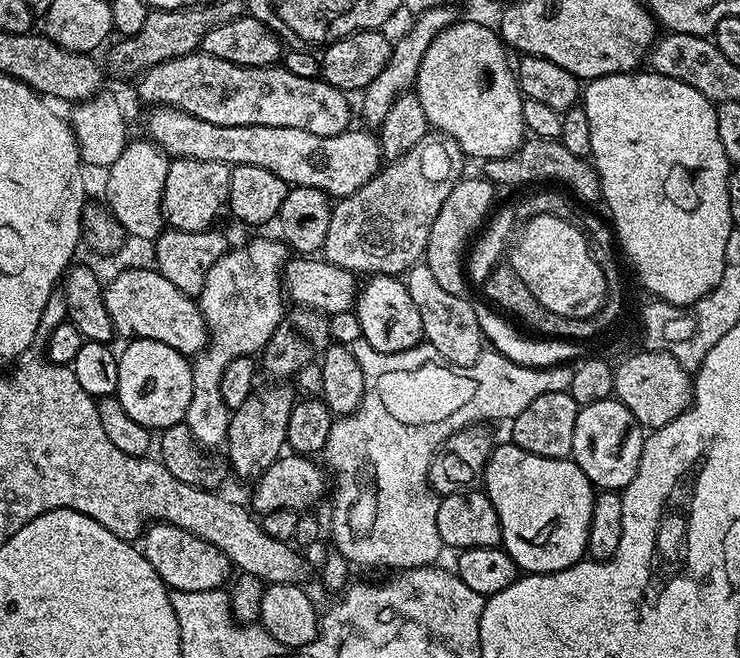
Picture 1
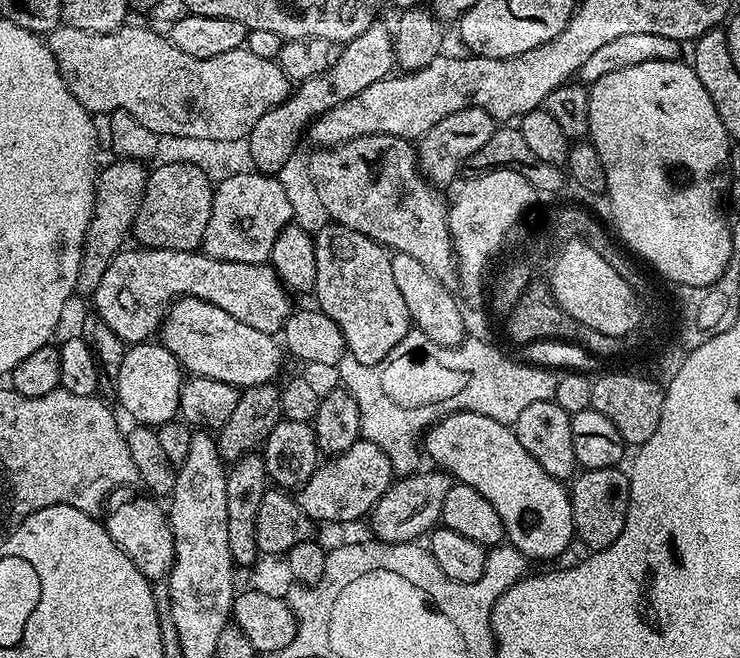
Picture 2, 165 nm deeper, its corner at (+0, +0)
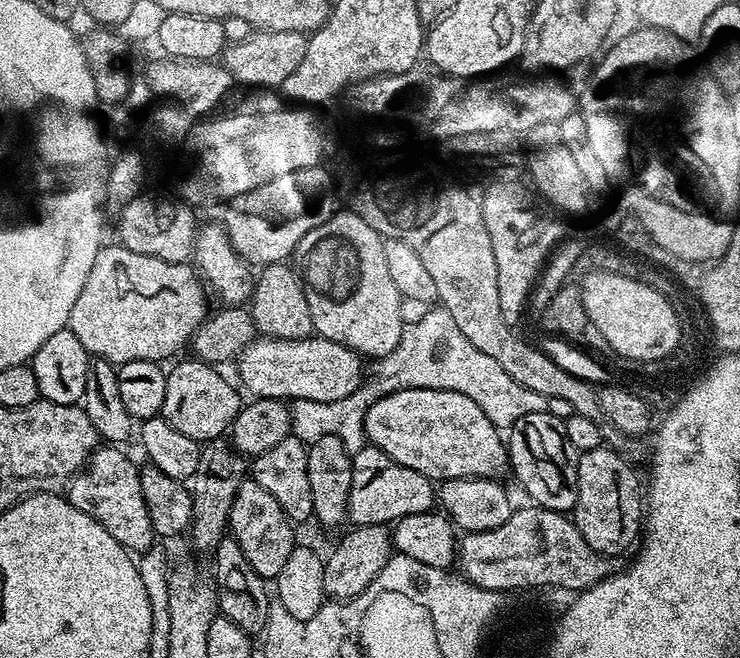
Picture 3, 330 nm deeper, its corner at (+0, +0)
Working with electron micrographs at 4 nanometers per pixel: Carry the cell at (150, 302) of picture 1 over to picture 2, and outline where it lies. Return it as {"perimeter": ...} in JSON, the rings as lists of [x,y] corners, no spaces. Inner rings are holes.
{"perimeter":[[[182,296],[168,305],[162,343],[173,352],[185,373],[214,378],[241,390],[273,383],[280,363],[286,360],[281,341],[275,335],[254,330],[254,326],[246,326],[246,322],[226,314],[226,310],[218,310],[218,306],[193,296]]]}

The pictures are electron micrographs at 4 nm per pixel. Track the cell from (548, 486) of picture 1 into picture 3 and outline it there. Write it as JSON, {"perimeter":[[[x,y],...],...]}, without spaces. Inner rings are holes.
{"perimeter":[[[399,388],[389,396],[379,396],[364,416],[364,434],[371,447],[382,450],[402,466],[410,466],[410,470],[418,470],[418,474],[433,482],[471,476],[500,478],[509,467],[506,440],[501,429],[482,414],[482,406],[478,406],[478,402],[454,390]]]}

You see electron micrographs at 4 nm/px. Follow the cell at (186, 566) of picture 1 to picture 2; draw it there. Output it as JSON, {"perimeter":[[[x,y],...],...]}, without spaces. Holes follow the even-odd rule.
{"perimeter":[[[125,486],[112,491],[108,495],[102,523],[112,541],[126,553],[130,562],[134,562],[134,566],[138,566],[144,577],[150,582],[160,582],[172,571],[174,534],[167,511],[163,507],[159,508],[156,505],[159,503],[151,495],[143,491],[135,492],[136,490],[135,487]]]}

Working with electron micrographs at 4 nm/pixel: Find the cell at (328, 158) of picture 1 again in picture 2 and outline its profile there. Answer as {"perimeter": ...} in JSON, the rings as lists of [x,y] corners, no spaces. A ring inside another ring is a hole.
{"perimeter":[[[379,132],[313,153],[315,189],[335,223],[366,234],[392,252],[418,258],[442,286],[457,287],[456,251],[448,225],[450,204],[421,171],[413,141]]]}

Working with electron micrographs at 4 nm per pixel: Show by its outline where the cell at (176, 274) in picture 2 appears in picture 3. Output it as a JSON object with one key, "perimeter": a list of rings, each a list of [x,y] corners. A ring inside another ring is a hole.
{"perimeter":[[[119,243],[101,247],[94,266],[90,266],[90,278],[70,310],[68,329],[86,346],[89,357],[108,360],[119,366],[135,360],[164,362],[167,356],[175,357],[180,347],[187,345],[198,330],[198,326],[210,315],[209,293],[191,263],[175,264],[162,262],[162,258],[150,258],[146,254],[134,254],[120,247]]]}

